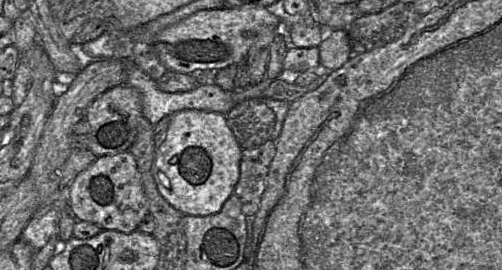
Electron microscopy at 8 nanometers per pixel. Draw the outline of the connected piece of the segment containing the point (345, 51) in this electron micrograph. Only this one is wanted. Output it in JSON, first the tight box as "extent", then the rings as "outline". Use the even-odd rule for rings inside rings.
{"extent":[318,30,352,71],"outline":[[[331,30],[318,46],[319,68],[322,71],[334,71],[342,67],[352,56],[347,31]]]}

